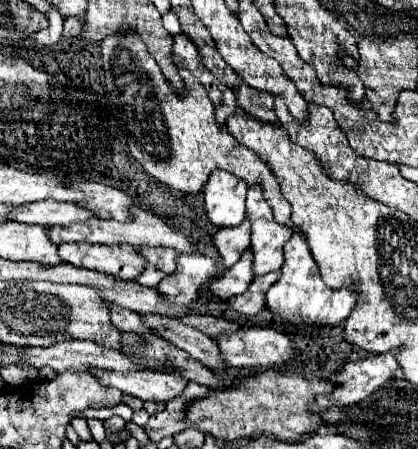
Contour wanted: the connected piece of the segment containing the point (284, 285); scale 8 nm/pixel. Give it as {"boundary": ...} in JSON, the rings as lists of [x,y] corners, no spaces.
{"boundary":[[[294,232],[292,238],[284,246],[284,266],[280,280],[266,292],[266,306],[290,324],[326,324],[336,326],[348,318],[352,308],[358,302],[358,292],[352,286],[342,286],[338,290],[330,290],[322,276],[320,268],[308,248],[308,242],[302,234]]]}

